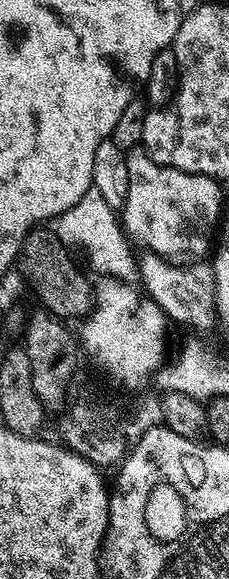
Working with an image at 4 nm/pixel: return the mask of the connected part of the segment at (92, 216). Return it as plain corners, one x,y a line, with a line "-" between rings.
91,187
88,192
81,194
81,199
73,202
73,206
69,206
69,210
65,210
60,216
56,216
53,221
53,231
64,244
79,248
84,248
87,251
87,256
91,259
91,264
100,273
103,278
127,278
131,272
134,273
137,268
137,256
131,253
133,249
132,241
129,239
126,232
123,231
123,226
120,217
117,215
116,209
109,206
109,202
105,202
105,198
101,198
101,190

